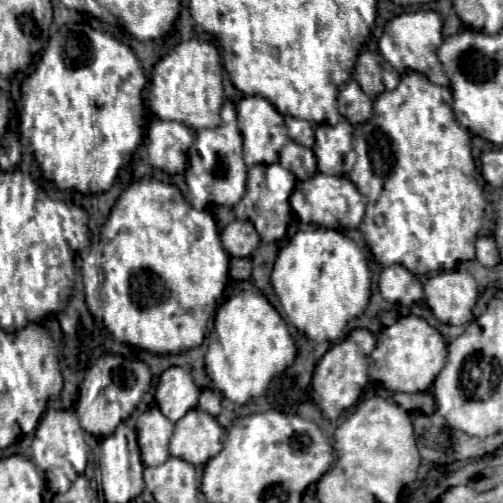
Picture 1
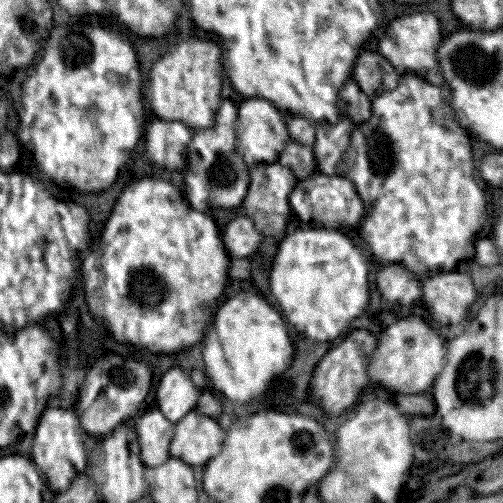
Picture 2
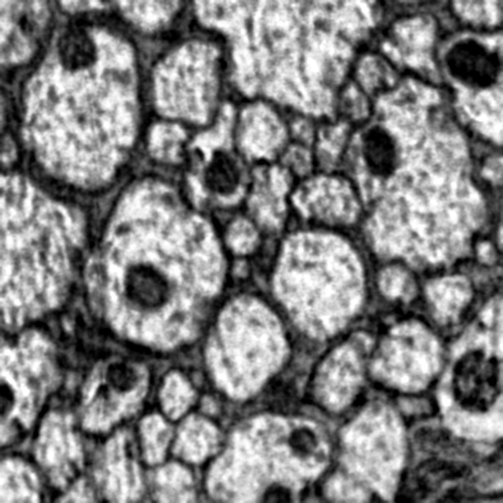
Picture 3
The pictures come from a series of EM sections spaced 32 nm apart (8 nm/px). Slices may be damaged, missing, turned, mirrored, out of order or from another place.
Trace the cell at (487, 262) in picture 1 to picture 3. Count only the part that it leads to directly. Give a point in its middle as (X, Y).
(487, 255)

